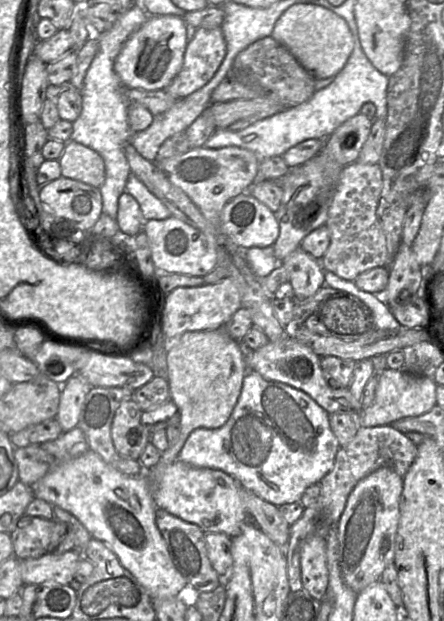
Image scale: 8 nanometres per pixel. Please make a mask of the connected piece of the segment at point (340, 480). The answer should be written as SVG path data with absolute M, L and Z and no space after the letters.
M391 425L360 427L353 439L340 446L334 466L319 482L321 493L315 505L306 508L303 515L290 526L290 540L285 549L287 558L287 577L290 592L301 590L300 545L304 539L316 535L327 538L329 531L338 526L345 509L347 499L357 483L373 473L386 467L404 478L417 455L417 443Z

